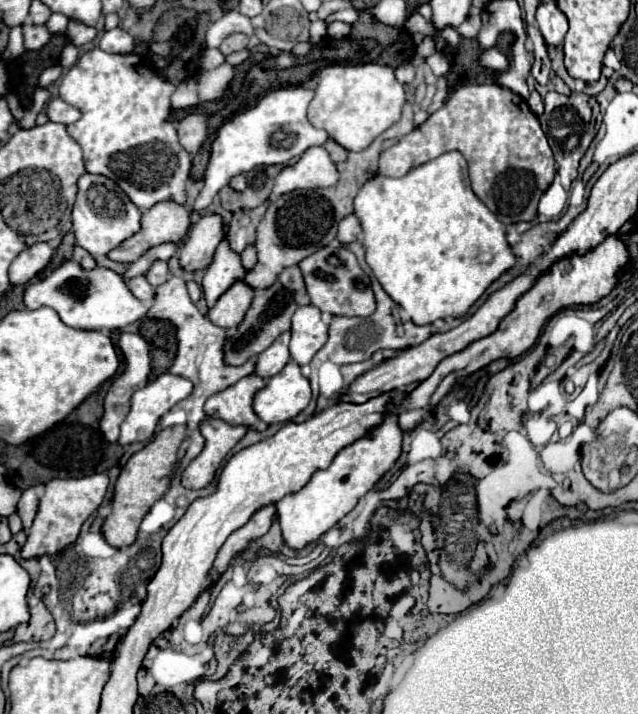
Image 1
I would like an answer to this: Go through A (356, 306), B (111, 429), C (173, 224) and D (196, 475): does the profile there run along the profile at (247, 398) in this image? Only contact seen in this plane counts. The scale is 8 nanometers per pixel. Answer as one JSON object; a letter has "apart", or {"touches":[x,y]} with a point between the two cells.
{"A":"apart","B":"apart","C":"apart","D":{"touches":[228,422]}}

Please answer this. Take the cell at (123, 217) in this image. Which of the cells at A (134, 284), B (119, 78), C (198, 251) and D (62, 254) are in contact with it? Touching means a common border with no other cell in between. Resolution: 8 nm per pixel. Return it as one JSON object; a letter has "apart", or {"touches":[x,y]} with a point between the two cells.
{"A":"apart","B":{"touches":[119,186]},"C":"apart","D":{"touches":[73,234]}}

